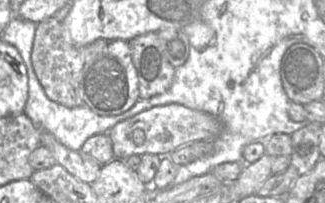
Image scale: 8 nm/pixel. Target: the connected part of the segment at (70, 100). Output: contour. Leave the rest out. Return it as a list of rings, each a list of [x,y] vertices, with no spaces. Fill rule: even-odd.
[[[54,17],[37,24],[31,61],[47,97],[68,108],[83,106],[83,101],[79,96],[81,72],[85,64],[102,52],[108,44],[108,40],[98,39],[87,46],[77,47],[71,43],[66,27]]]

